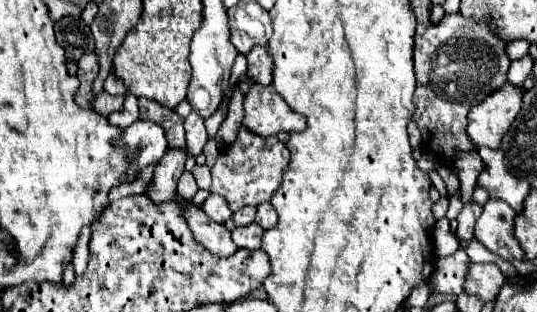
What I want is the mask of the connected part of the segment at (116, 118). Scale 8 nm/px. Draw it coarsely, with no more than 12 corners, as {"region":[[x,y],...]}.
{"region":[[128,93],[124,107],[108,121],[126,129],[138,121],[138,97]]}

